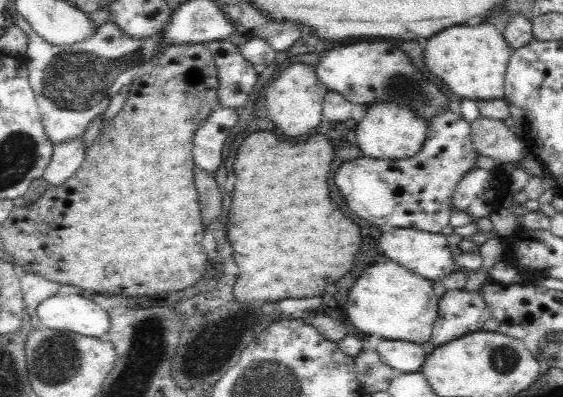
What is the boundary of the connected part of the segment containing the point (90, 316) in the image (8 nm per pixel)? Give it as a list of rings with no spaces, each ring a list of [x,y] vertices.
[[[82,294],[49,297],[37,307],[37,314],[39,314],[40,326],[45,326],[49,329],[65,329],[72,333],[79,333],[79,335],[93,338],[99,337],[99,339],[103,339],[101,335],[110,331],[111,327],[108,311]]]

